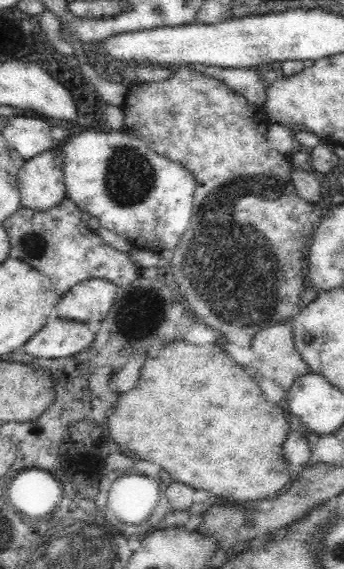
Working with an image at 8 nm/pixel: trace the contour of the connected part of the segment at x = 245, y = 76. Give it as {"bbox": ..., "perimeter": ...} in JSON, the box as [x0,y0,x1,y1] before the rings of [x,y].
{"bbox":[189,63,267,106],"perimeter":[[[203,63],[199,67],[191,64],[189,66],[195,71],[207,73],[207,76],[223,81],[229,89],[245,97],[251,105],[263,106],[267,102],[267,94],[265,94],[267,84],[263,81],[262,75],[257,75],[251,69],[221,69]]]}

